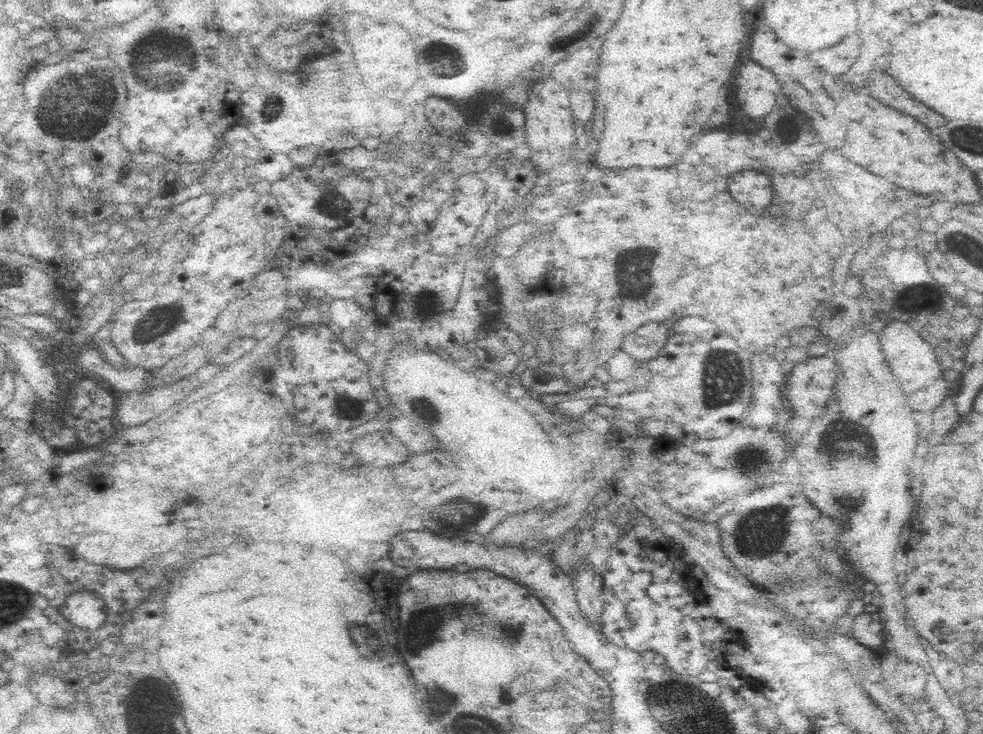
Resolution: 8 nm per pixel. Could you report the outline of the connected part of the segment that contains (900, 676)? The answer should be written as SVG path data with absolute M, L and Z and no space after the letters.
M897 660L897 668L889 684L896 692L919 701L925 697L927 681L926 670L918 664Z

